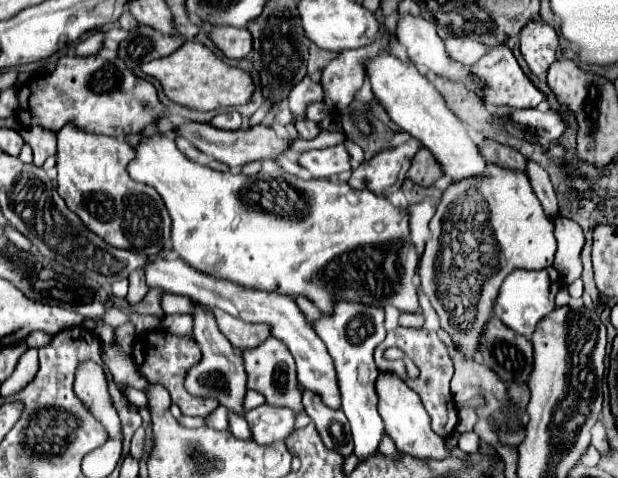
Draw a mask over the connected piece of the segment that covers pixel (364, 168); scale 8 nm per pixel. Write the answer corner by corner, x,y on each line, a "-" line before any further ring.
409,139
399,147
381,151
353,171
349,185
353,189
369,189
375,195
389,195
399,191
411,167
411,159
419,147
421,143
417,139

